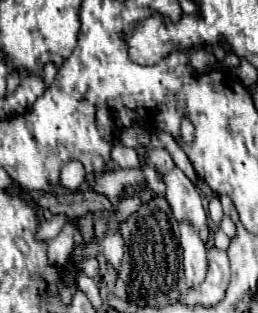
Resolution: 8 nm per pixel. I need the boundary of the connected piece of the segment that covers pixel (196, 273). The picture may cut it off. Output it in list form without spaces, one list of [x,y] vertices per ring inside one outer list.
[[[180,224],[180,246],[184,250],[186,286],[196,288],[206,278],[206,246],[190,224]]]

